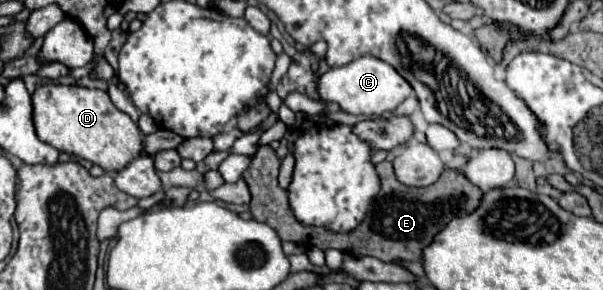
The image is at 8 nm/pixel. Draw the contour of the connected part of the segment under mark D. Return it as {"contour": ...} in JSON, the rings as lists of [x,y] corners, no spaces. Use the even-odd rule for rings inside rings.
{"contour":[[[62,84],[38,86],[32,96],[32,106],[36,134],[40,132],[40,140],[60,152],[98,164],[106,172],[118,172],[142,154],[144,144],[140,128],[128,118],[128,114],[116,110],[104,90]]]}

